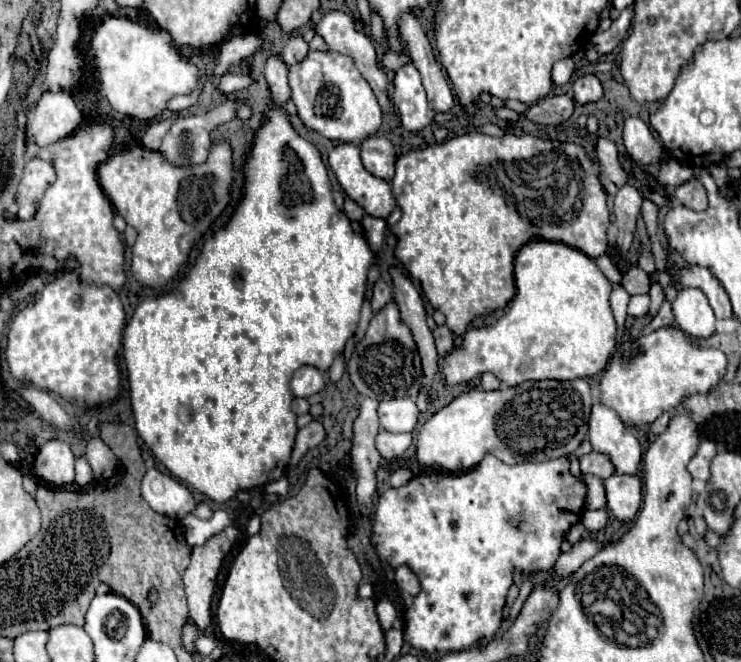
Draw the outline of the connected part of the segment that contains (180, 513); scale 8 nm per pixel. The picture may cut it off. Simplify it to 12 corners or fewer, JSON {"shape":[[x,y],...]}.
{"shape":[[147,470],[141,492],[159,514],[181,520],[193,492],[173,476]]}

